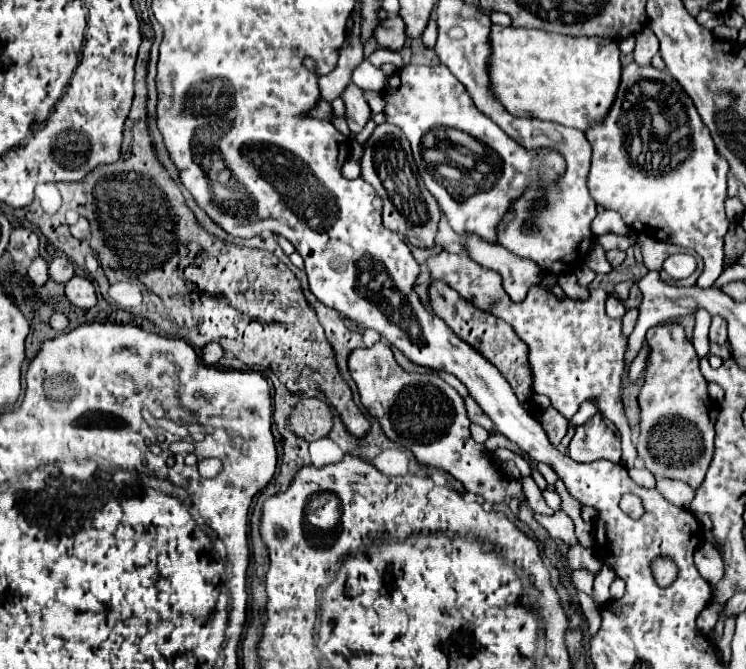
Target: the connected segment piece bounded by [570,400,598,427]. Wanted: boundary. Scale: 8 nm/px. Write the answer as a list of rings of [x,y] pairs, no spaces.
[[[586,401],[582,403],[577,413],[571,418],[570,422],[572,422],[571,424],[575,427],[578,427],[595,415],[597,411],[598,409],[595,401]]]

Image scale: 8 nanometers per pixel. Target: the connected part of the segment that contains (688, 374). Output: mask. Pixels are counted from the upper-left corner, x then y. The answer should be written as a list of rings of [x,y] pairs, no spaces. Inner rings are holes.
[[[664,323],[648,329],[646,341],[650,345],[650,365],[644,375],[644,387],[638,395],[638,455],[656,479],[680,479],[692,489],[698,489],[714,455],[714,423],[718,417],[718,405],[708,397],[706,379],[698,369],[698,355],[678,323]]]

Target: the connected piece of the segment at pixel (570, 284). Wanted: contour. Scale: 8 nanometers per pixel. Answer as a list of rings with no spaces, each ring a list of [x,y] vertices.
[[[562,273],[560,277],[558,277],[558,285],[562,287],[562,291],[568,295],[568,297],[572,297],[572,299],[584,299],[584,297],[588,297],[588,289],[584,289],[584,287],[580,287],[577,282],[575,273]]]

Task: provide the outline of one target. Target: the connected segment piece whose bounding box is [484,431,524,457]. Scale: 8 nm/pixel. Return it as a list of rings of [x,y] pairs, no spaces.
[[[496,431],[496,433],[490,433],[490,437],[486,439],[486,443],[484,443],[484,445],[486,445],[486,449],[488,449],[490,453],[494,453],[494,451],[496,451],[496,449],[500,449],[500,447],[504,447],[504,449],[512,451],[514,455],[524,457],[524,451],[520,451],[514,443],[510,443],[510,441],[508,441],[502,433],[498,433],[498,431]]]

